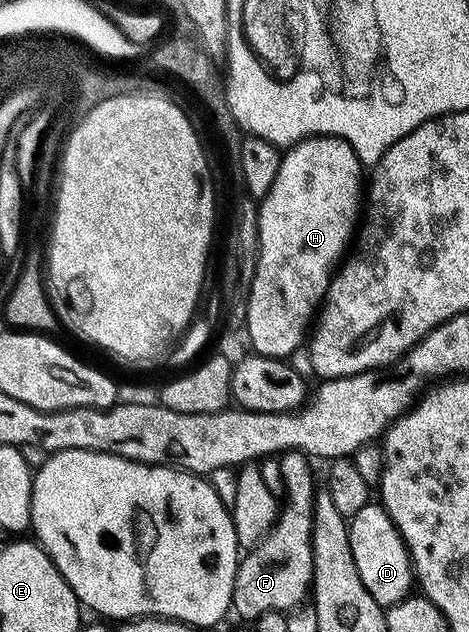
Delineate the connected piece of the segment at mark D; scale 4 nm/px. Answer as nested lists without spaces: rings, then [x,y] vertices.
[[[370,502],[362,506],[362,510],[358,510],[358,514],[348,520],[348,537],[350,554],[354,554],[354,566],[358,566],[358,578],[362,578],[362,586],[370,590],[374,602],[387,610],[398,602],[407,600],[414,588],[412,560],[408,556],[404,539],[396,529],[396,523],[390,518],[384,505]]]

